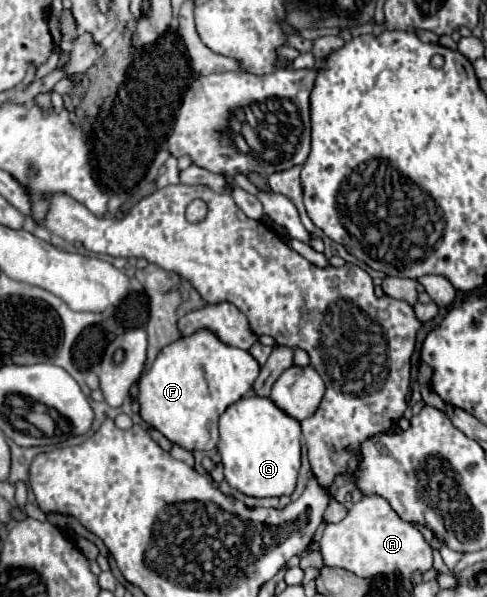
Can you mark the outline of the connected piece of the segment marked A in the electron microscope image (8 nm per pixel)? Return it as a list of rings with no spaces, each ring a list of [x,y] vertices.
[[[361,497],[345,519],[329,523],[321,537],[321,555],[327,567],[341,567],[359,577],[373,577],[379,573],[399,571],[409,577],[413,571],[425,573],[433,567],[431,547],[423,535],[411,525],[401,521],[389,503],[381,497]]]

